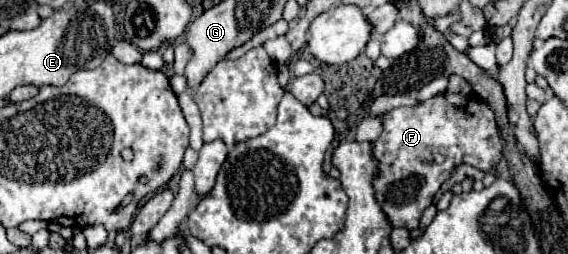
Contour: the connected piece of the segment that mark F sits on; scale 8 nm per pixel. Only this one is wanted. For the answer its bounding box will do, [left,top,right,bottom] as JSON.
[372,93,502,231]

